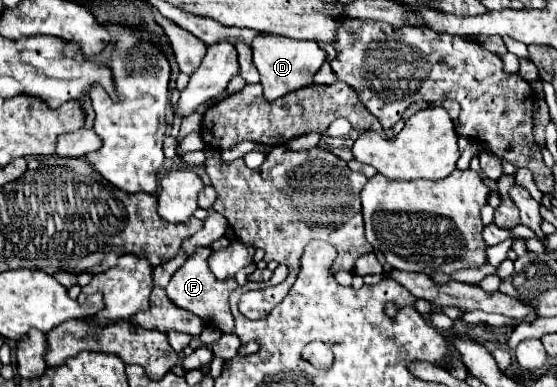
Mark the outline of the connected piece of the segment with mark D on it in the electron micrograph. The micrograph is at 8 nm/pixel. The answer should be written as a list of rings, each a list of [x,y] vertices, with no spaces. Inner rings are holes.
[[[263,34],[253,40],[251,48],[253,48],[253,62],[261,74],[263,96],[269,102],[281,98],[283,94],[311,86],[313,76],[319,72],[321,64],[325,62],[325,52],[319,48],[317,42],[311,40],[293,40],[277,34]]]

